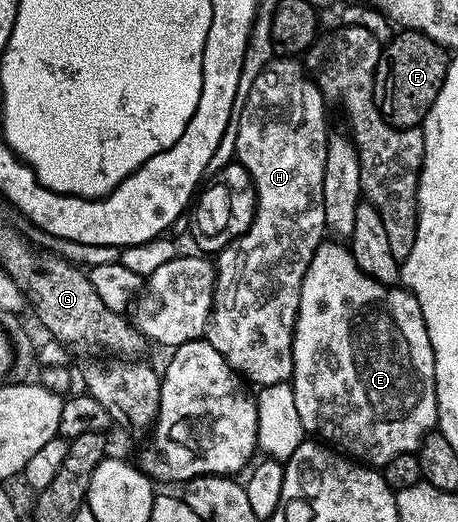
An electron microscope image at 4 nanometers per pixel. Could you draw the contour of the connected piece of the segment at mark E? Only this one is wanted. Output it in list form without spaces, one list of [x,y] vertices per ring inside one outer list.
[[[339,241],[320,243],[319,248],[313,253],[313,261],[309,261],[309,269],[301,285],[301,301],[293,333],[293,373],[289,382],[293,389],[293,401],[297,401],[297,417],[301,417],[304,432],[346,453],[350,458],[376,469],[381,469],[401,453],[418,452],[421,441],[429,432],[436,430],[439,422],[439,406],[435,392],[435,354],[417,297],[402,286],[379,283],[373,277],[369,277],[351,256],[350,246]]]

